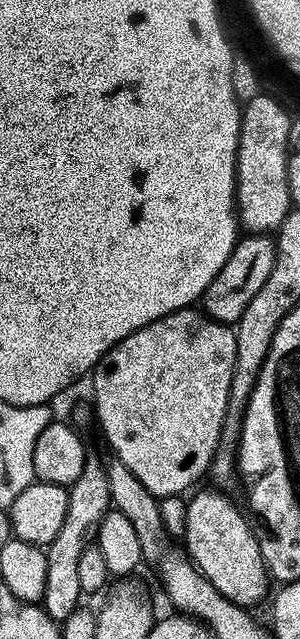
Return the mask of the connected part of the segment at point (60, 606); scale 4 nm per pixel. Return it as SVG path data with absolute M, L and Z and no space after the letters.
M88 459L84 463L84 471L80 471L80 479L76 479L76 483L72 483L68 486L68 515L64 515L64 527L60 527L60 532L56 534L56 539L52 539L52 543L45 546L46 558L48 559L48 579L44 582L44 595L42 596L40 604L42 608L46 610L47 616L57 623L65 621L68 619L68 615L72 615L76 612L79 608L78 600L83 600L84 594L80 587L78 563L80 561L80 555L82 555L86 548L91 544L95 533L94 461Z

